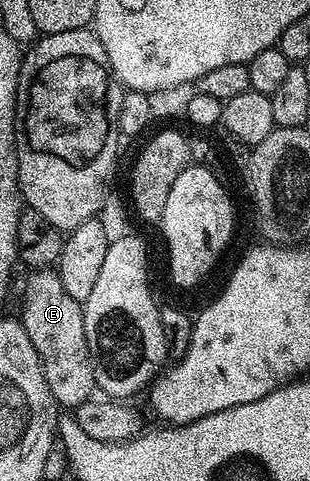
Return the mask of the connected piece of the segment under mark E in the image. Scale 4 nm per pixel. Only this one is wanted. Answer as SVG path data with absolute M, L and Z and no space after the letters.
M36 269L24 283L24 304L20 307L18 318L24 324L26 337L30 337L30 345L34 345L34 353L38 353L38 361L42 365L42 373L46 377L46 385L50 385L50 393L57 404L64 409L74 409L82 405L82 401L93 398L97 390L96 369L84 328L84 309L81 303L74 301L66 289L62 289L59 274L52 269Z

